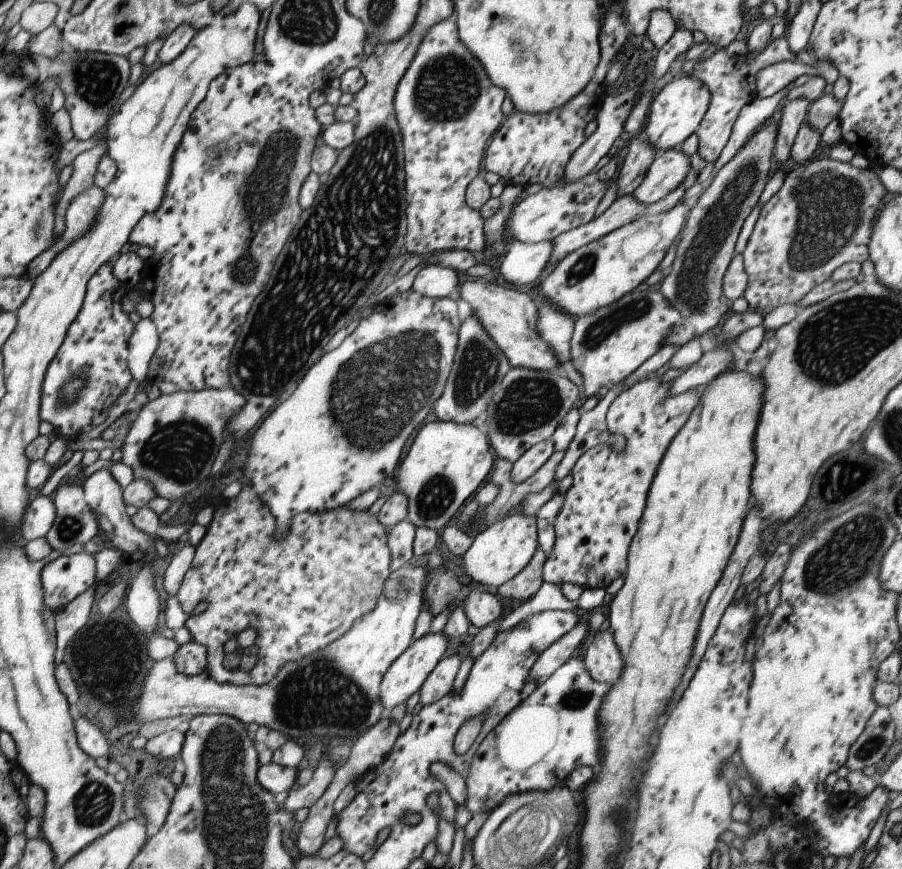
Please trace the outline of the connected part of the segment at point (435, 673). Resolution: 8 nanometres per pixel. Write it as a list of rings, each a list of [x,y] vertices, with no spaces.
[[[457,654],[442,658],[427,675],[419,689],[419,703],[430,705],[452,690],[452,684],[460,667]]]

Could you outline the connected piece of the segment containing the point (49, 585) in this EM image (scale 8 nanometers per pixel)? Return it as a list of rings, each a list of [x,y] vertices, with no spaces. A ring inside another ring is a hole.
[[[84,551],[69,556],[60,555],[43,565],[40,570],[40,583],[45,606],[53,612],[60,613],[68,602],[71,602],[76,596],[85,592],[87,588],[96,584],[94,556]]]

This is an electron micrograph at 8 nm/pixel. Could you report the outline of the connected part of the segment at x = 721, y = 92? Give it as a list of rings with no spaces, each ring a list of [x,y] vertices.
[[[781,35],[771,39],[766,49],[755,53],[748,60],[744,56],[739,56],[737,59],[731,58],[723,48],[714,47],[705,54],[702,62],[695,65],[694,71],[690,75],[697,77],[710,92],[707,110],[694,132],[698,140],[696,153],[706,163],[717,160],[719,152],[723,150],[723,146],[731,134],[731,126],[733,126],[739,110],[756,97],[756,74],[764,67],[783,61],[798,62],[798,59],[797,55],[788,47],[784,35]]]

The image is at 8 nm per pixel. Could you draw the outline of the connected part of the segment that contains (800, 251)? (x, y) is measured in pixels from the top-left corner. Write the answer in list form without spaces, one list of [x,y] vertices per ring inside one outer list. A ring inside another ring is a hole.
[[[831,157],[821,158],[817,160],[811,160],[802,162],[801,164],[794,165],[784,178],[783,184],[779,187],[779,190],[762,204],[759,216],[754,223],[751,234],[745,244],[745,248],[742,252],[743,268],[748,276],[748,283],[743,291],[743,298],[747,301],[748,310],[761,312],[769,312],[775,307],[792,304],[795,305],[799,302],[805,294],[807,294],[814,286],[821,284],[830,278],[830,274],[838,266],[845,263],[856,262],[861,264],[865,259],[868,258],[868,242],[870,234],[872,233],[873,223],[877,215],[875,212],[877,206],[881,204],[881,198],[885,196],[886,190],[882,186],[878,176],[873,172],[871,167],[865,169],[858,169],[849,165],[849,163],[842,163],[838,160],[832,159]]]

